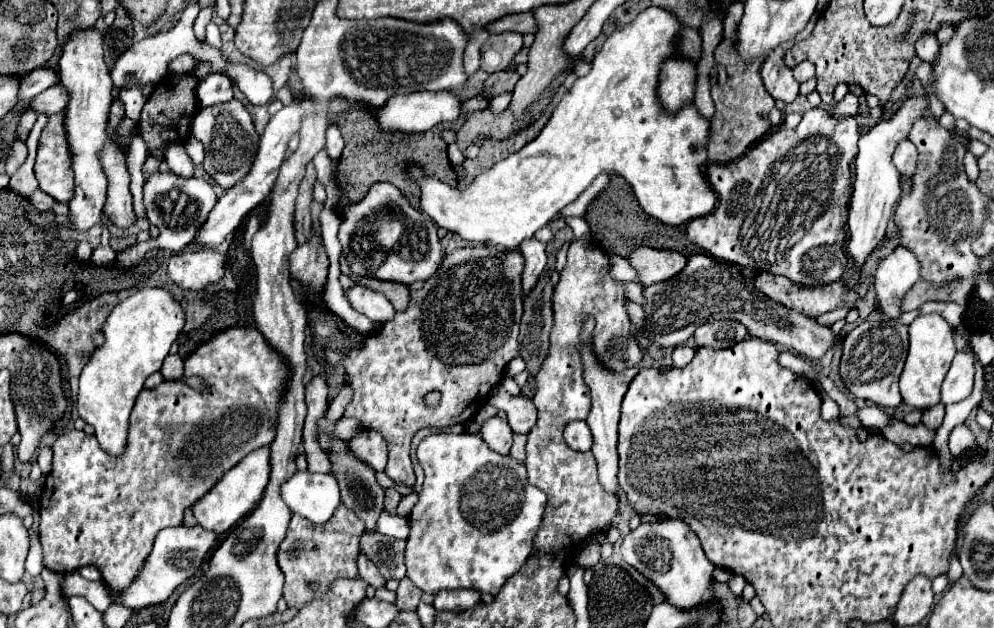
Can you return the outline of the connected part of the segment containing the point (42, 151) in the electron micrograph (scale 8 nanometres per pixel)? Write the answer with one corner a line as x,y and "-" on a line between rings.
64,112
52,114
48,118
48,124
40,136
38,156
34,164
38,188
50,194
60,204
64,204
64,200
70,200
70,196
74,196
72,156
66,140
64,118
66,118

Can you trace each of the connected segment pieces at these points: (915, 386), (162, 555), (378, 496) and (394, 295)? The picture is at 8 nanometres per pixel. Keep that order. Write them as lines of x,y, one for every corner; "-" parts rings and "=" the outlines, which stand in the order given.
922,314
910,324
910,348
904,370
900,374
900,394
912,408
926,410
940,402
940,386
952,364
956,346
948,322
940,314
=
178,526
178,528
166,528
160,530
154,542
154,548
146,560
146,566
142,568
142,574
138,576
138,580
122,594
112,594
110,598
112,602
124,604
132,610
140,610
146,606
156,606
162,604
184,580
188,580
190,576
194,576
194,572
200,568
202,560
208,556
208,552
214,548
218,540
218,534
208,532
200,526
188,528
188,526
=
336,438
330,448
328,448
328,460
330,460
330,474
336,478
340,494
342,494
342,504
350,508
358,518
364,520
366,532
376,532
376,520
384,508
384,488
376,482
376,472
370,468
370,464
354,458
348,450
348,442
=
340,256
340,270
342,270
342,274
350,276
356,284
362,284
362,286
368,286
368,288
372,288
372,290
376,290
376,292
382,292
382,294
392,302
392,306
394,306
396,310
404,310
404,308
408,306
408,298
410,298
408,286
398,284
398,282
384,282
384,280
378,280
378,278
356,276
356,274
350,270
348,262
346,262
342,256

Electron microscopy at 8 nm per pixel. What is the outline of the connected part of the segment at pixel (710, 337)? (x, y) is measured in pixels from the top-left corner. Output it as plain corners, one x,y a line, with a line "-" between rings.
716,320
716,322
708,322
704,326
700,326
694,332
694,340
698,346
706,346
706,348
730,348
736,342
744,340
748,336
746,328
738,322
732,320

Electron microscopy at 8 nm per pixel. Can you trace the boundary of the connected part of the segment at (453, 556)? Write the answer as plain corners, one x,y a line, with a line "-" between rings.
430,434
418,448
416,458
424,468
424,486
418,502
408,516
410,534
406,538
408,578
428,594
440,588
472,588
480,592
498,592
502,584
514,576
532,552
532,540
542,522
546,494
526,480
526,466
512,456
494,452
478,434

